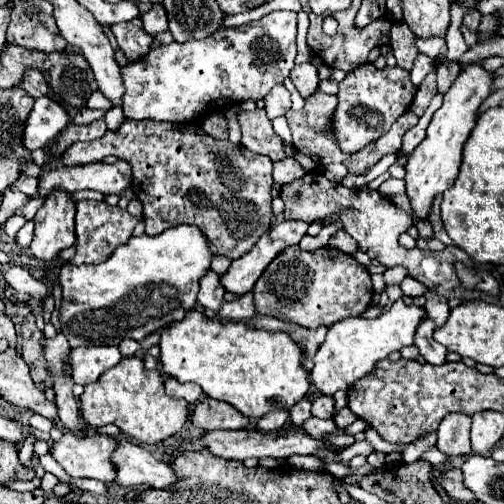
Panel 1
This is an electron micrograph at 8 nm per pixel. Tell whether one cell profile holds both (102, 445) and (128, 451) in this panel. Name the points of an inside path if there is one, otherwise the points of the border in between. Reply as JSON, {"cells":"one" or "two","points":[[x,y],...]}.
{"cells":"two","points":[[113,484],[113,481],[116,479],[116,467],[113,465],[112,462],[112,454],[113,451],[117,448],[116,439]]}

